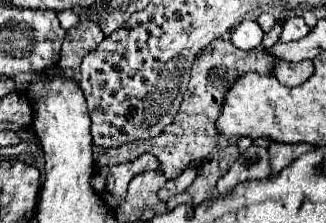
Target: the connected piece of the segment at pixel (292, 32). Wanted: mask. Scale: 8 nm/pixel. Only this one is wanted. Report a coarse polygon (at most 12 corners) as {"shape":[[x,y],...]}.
{"shape":[[300,16],[286,20],[280,40],[300,40],[310,28]]}

